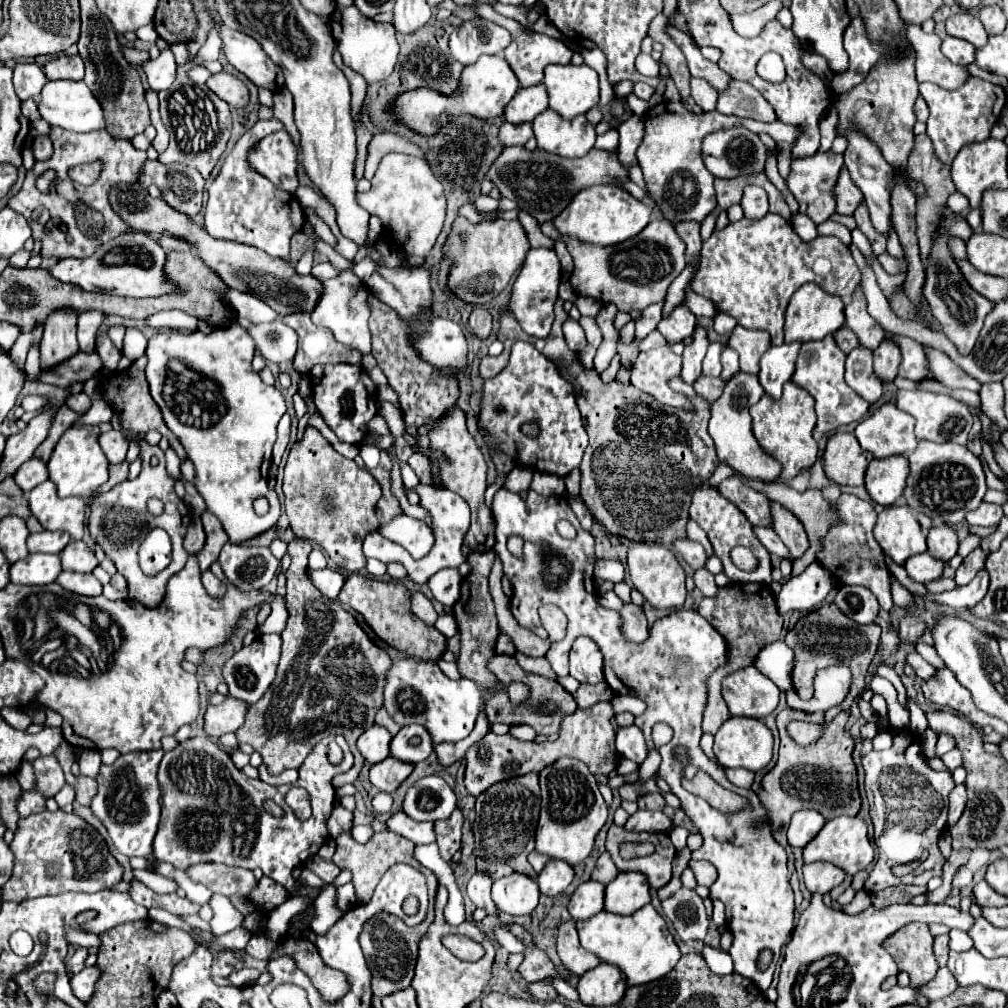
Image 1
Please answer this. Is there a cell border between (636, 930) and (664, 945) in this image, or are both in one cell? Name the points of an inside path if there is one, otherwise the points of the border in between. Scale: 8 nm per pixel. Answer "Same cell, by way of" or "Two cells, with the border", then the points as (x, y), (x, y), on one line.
Same cell, by way of (648, 945)

